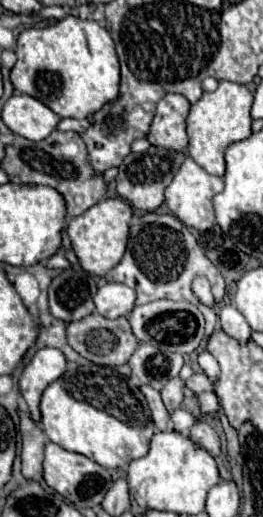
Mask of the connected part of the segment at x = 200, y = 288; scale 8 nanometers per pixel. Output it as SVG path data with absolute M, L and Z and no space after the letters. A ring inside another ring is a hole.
M198 275L194 281L192 281L192 291L194 295L208 307L214 307L214 299L212 299L212 293L210 293L210 283L208 279L204 279L202 275Z

